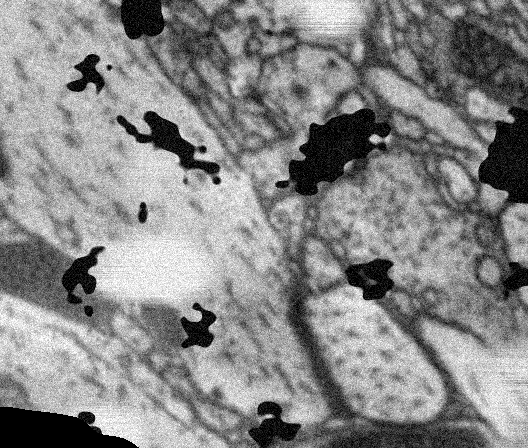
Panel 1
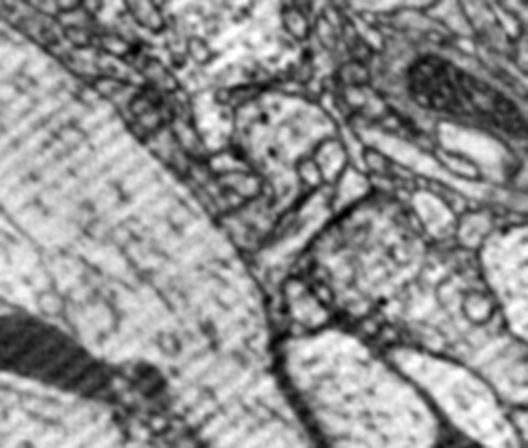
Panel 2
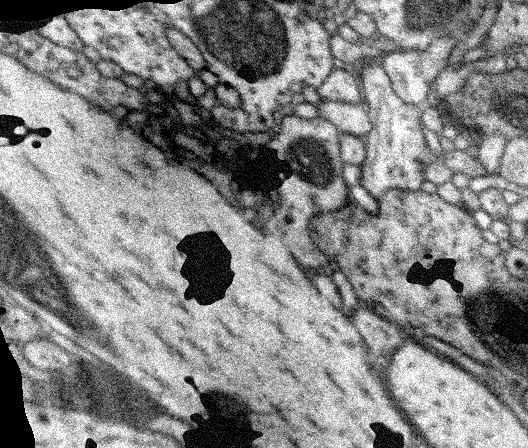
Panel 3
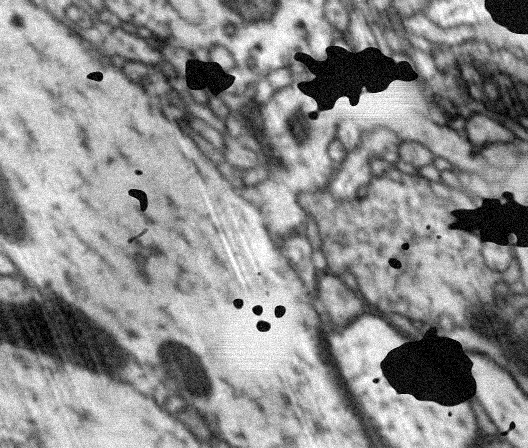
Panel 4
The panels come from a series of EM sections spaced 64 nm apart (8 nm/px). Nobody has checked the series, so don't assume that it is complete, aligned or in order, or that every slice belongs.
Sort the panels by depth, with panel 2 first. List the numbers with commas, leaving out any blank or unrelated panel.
2, 1, 4, 3

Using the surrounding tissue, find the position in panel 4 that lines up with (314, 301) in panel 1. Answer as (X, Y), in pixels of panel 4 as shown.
(329, 334)

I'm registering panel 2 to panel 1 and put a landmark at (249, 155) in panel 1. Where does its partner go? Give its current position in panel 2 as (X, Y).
(226, 209)

